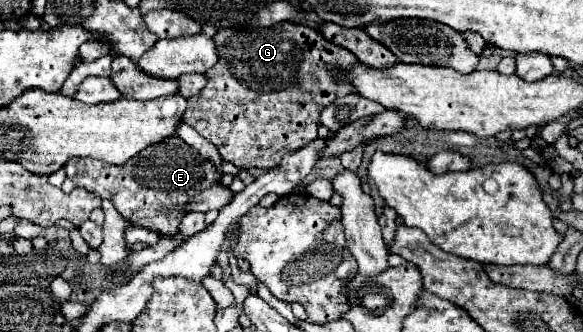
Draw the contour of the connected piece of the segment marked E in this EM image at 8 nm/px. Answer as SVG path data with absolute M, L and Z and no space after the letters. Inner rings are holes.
M177 135L167 137L159 143L153 143L151 147L135 155L135 159L129 159L125 165L111 165L97 159L87 159L87 157L73 157L67 161L65 171L67 171L67 177L73 179L79 187L103 199L109 199L127 221L131 221L131 205L141 207L137 209L137 213L141 211L157 213L157 211L163 211L163 207L167 205L185 205L199 191L219 183L219 177L221 177L215 165L211 165L205 157L201 157L197 149L183 143ZM145 169L157 169L157 173L153 173L151 177L135 175L135 173L145 173Z

